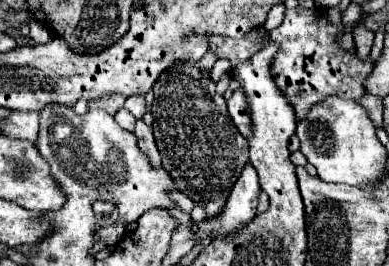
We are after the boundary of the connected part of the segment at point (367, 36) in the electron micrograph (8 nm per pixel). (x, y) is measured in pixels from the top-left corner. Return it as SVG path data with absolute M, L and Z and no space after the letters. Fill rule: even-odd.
M355 28L353 38L355 38L355 46L357 46L357 56L367 58L367 54L371 52L371 46L373 46L373 32L367 32L365 28Z

